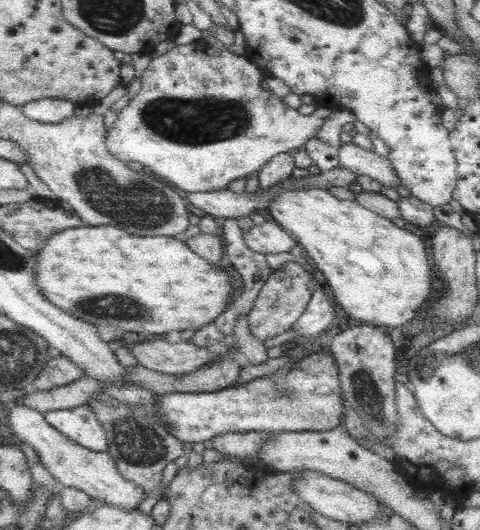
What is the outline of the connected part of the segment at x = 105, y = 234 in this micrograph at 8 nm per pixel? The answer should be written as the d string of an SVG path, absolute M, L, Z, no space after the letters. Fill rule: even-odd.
M90 226L59 230L46 240L36 256L36 286L41 296L66 314L90 324L110 325L121 333L166 334L172 330L200 330L216 321L236 295L235 277L226 264L210 266L175 237L134 235L117 226Z

